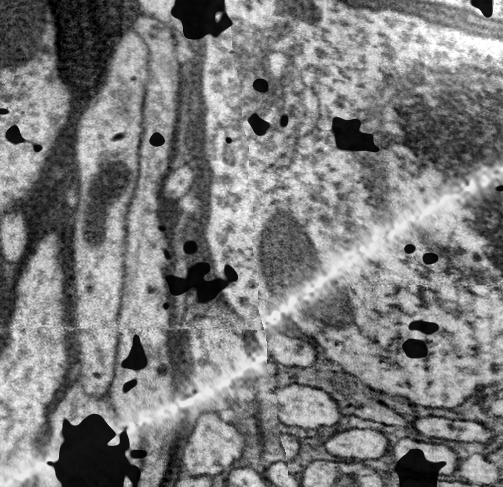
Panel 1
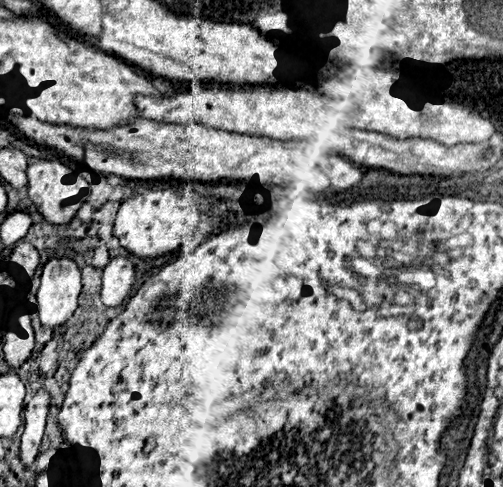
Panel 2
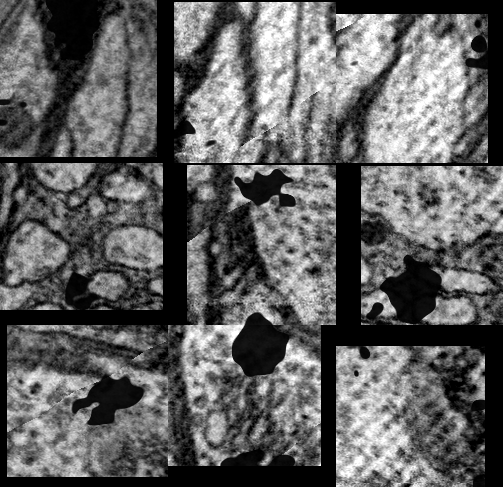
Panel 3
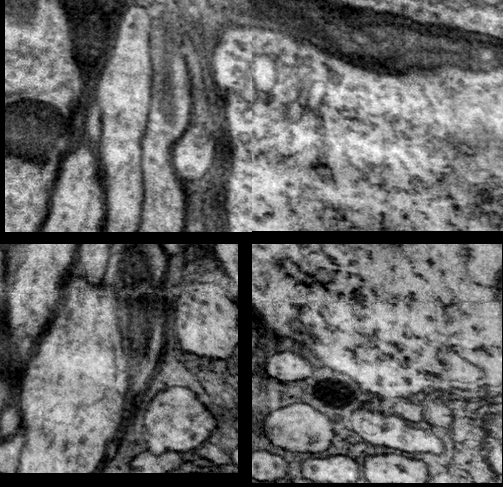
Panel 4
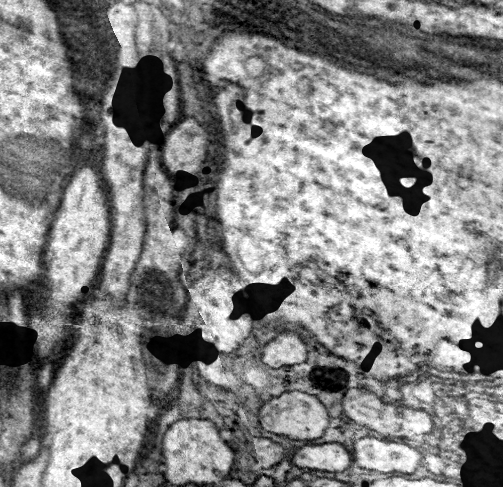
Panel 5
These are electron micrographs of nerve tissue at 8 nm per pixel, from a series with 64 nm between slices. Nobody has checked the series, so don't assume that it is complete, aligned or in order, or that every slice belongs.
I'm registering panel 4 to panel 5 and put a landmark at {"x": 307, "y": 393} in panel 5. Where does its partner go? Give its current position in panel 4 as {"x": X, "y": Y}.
{"x": 312, "y": 407}

